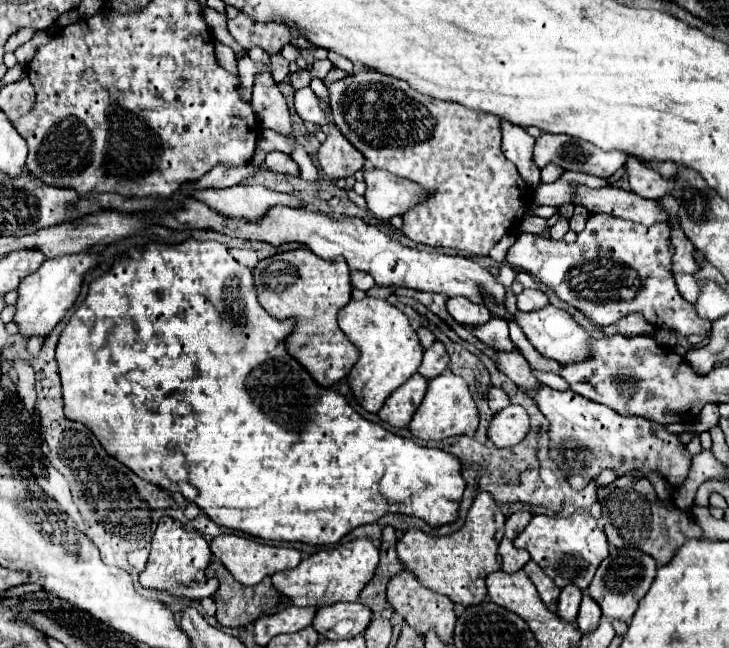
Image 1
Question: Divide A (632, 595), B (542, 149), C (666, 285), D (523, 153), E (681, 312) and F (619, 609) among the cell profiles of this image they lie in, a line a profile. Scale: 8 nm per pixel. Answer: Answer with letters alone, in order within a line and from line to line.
A F
B
C E
D

